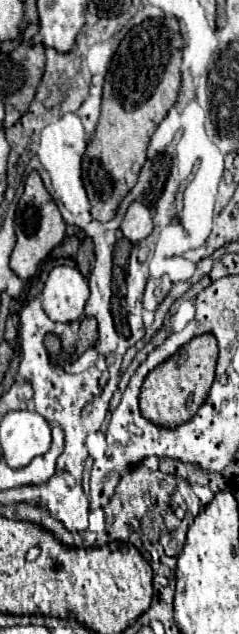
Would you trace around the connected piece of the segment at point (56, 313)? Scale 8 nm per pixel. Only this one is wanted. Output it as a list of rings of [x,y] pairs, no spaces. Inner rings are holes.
[[[55,266],[41,292],[43,310],[55,322],[75,322],[81,318],[89,298],[89,286],[77,268]]]

